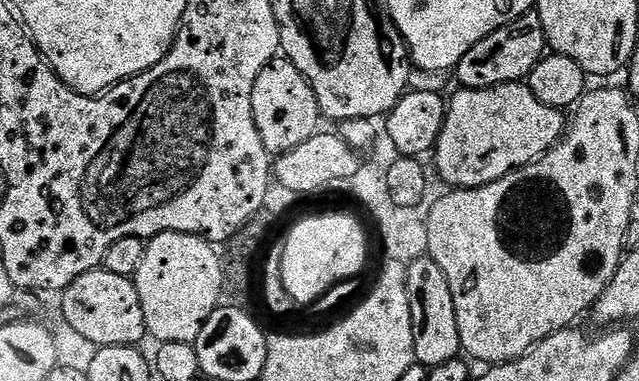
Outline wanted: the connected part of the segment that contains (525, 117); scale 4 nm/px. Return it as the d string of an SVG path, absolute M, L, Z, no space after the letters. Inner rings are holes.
M523 82L507 83L477 91L460 89L457 92L453 99L447 100L448 115L444 119L442 133L434 148L436 171L442 182L449 183L449 188L490 185L512 171L527 167L529 163L537 162L541 155L551 151L560 142L566 130L565 112L559 107L542 105L542 101L538 101L538 97L534 97L532 90Z

